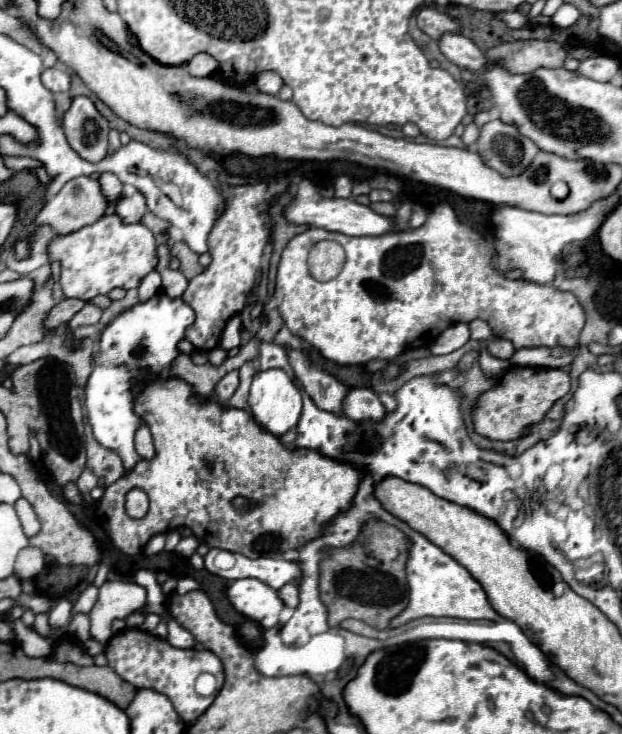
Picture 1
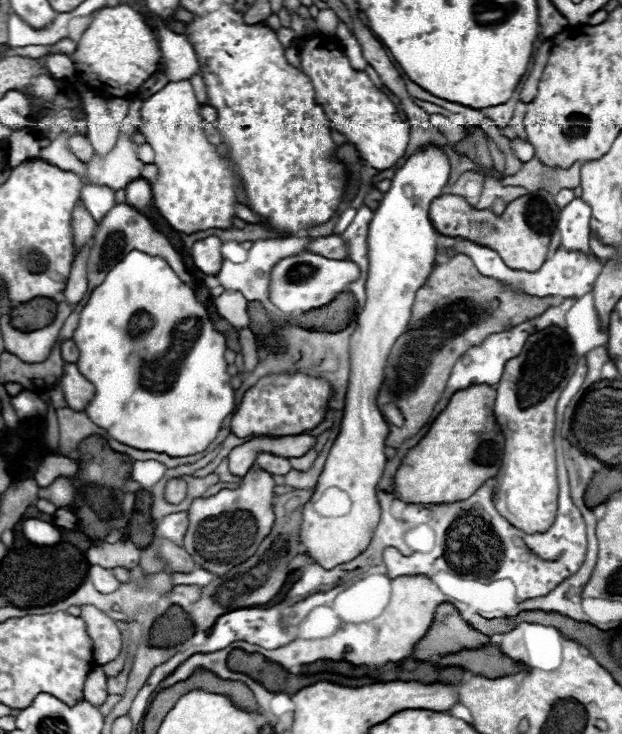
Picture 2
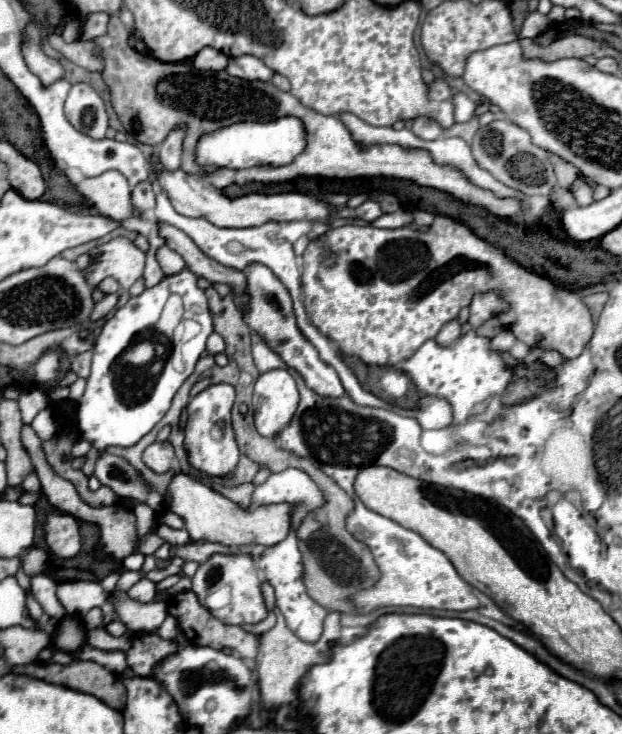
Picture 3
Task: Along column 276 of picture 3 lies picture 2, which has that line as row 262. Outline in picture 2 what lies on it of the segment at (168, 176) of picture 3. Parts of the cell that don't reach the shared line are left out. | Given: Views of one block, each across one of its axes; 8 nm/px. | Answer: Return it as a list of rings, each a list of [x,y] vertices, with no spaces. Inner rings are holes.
[[[208,236],[204,240],[194,242],[192,246],[192,260],[196,264],[198,270],[202,270],[204,274],[218,274],[220,266],[222,266],[222,240],[218,236]]]

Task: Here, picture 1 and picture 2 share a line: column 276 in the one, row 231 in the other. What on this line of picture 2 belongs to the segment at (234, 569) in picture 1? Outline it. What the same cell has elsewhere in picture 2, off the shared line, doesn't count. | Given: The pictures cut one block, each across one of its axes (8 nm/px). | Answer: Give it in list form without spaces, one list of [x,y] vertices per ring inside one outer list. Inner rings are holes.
[[[574,198],[570,204],[562,208],[558,218],[558,232],[562,248],[590,252],[588,248],[590,206],[582,198]]]

